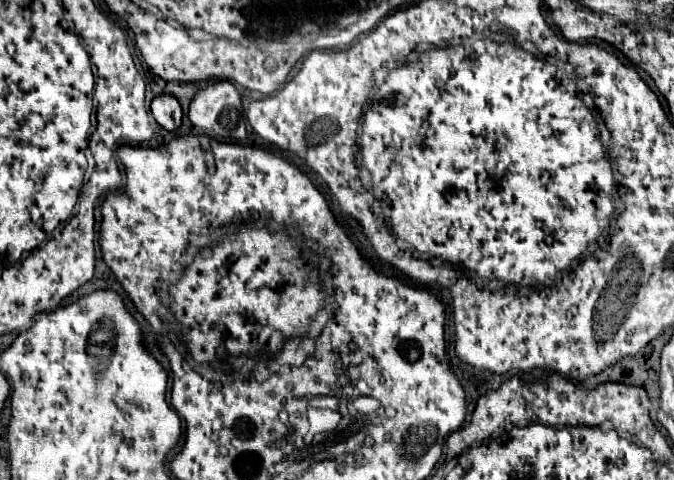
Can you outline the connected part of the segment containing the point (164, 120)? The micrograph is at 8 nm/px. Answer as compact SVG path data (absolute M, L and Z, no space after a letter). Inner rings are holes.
M160 94L150 104L154 120L170 132L176 132L182 124L182 108L172 94Z

